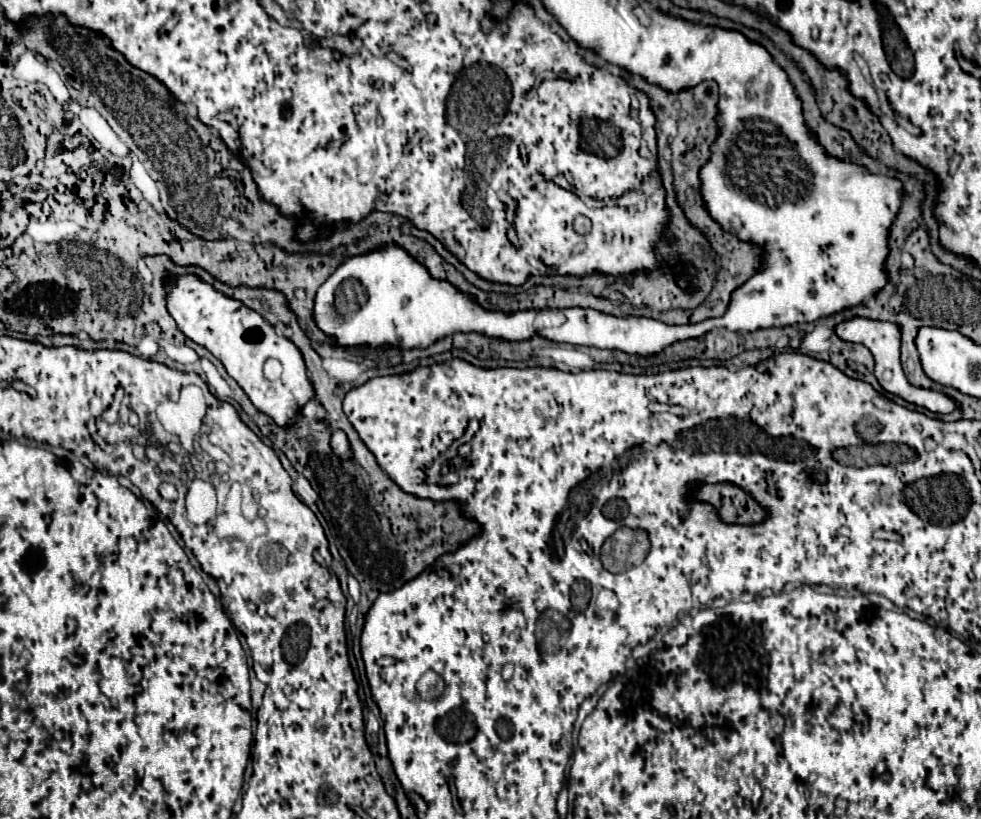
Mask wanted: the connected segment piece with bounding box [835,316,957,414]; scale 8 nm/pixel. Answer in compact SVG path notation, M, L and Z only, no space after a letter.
M853 316L849 320L843 320L841 324L835 326L835 334L845 340L845 342L857 342L863 344L871 350L873 358L875 358L875 376L879 380L879 384L883 386L885 392L897 394L901 398L905 398L907 402L913 402L917 406L925 406L931 412L941 412L941 414L949 414L955 410L955 402L935 390L925 390L925 388L915 388L907 382L905 374L901 372L901 360L899 360L899 348L901 348L901 332L897 328L897 324L893 322L881 322L881 320L869 320L869 318L861 318L861 316Z

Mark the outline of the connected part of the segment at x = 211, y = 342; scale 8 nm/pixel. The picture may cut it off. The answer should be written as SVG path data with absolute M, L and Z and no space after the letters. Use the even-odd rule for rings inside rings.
M195 274L165 276L163 282L169 288L165 296L167 310L177 322L179 330L223 362L227 374L237 380L259 412L273 418L277 426L291 428L301 408L315 400L315 386L307 376L305 360L299 348L291 340L277 336L275 328L261 314L247 308L243 302L217 292L211 284L203 282ZM269 358L283 364L283 374L273 382L263 376L263 364Z

